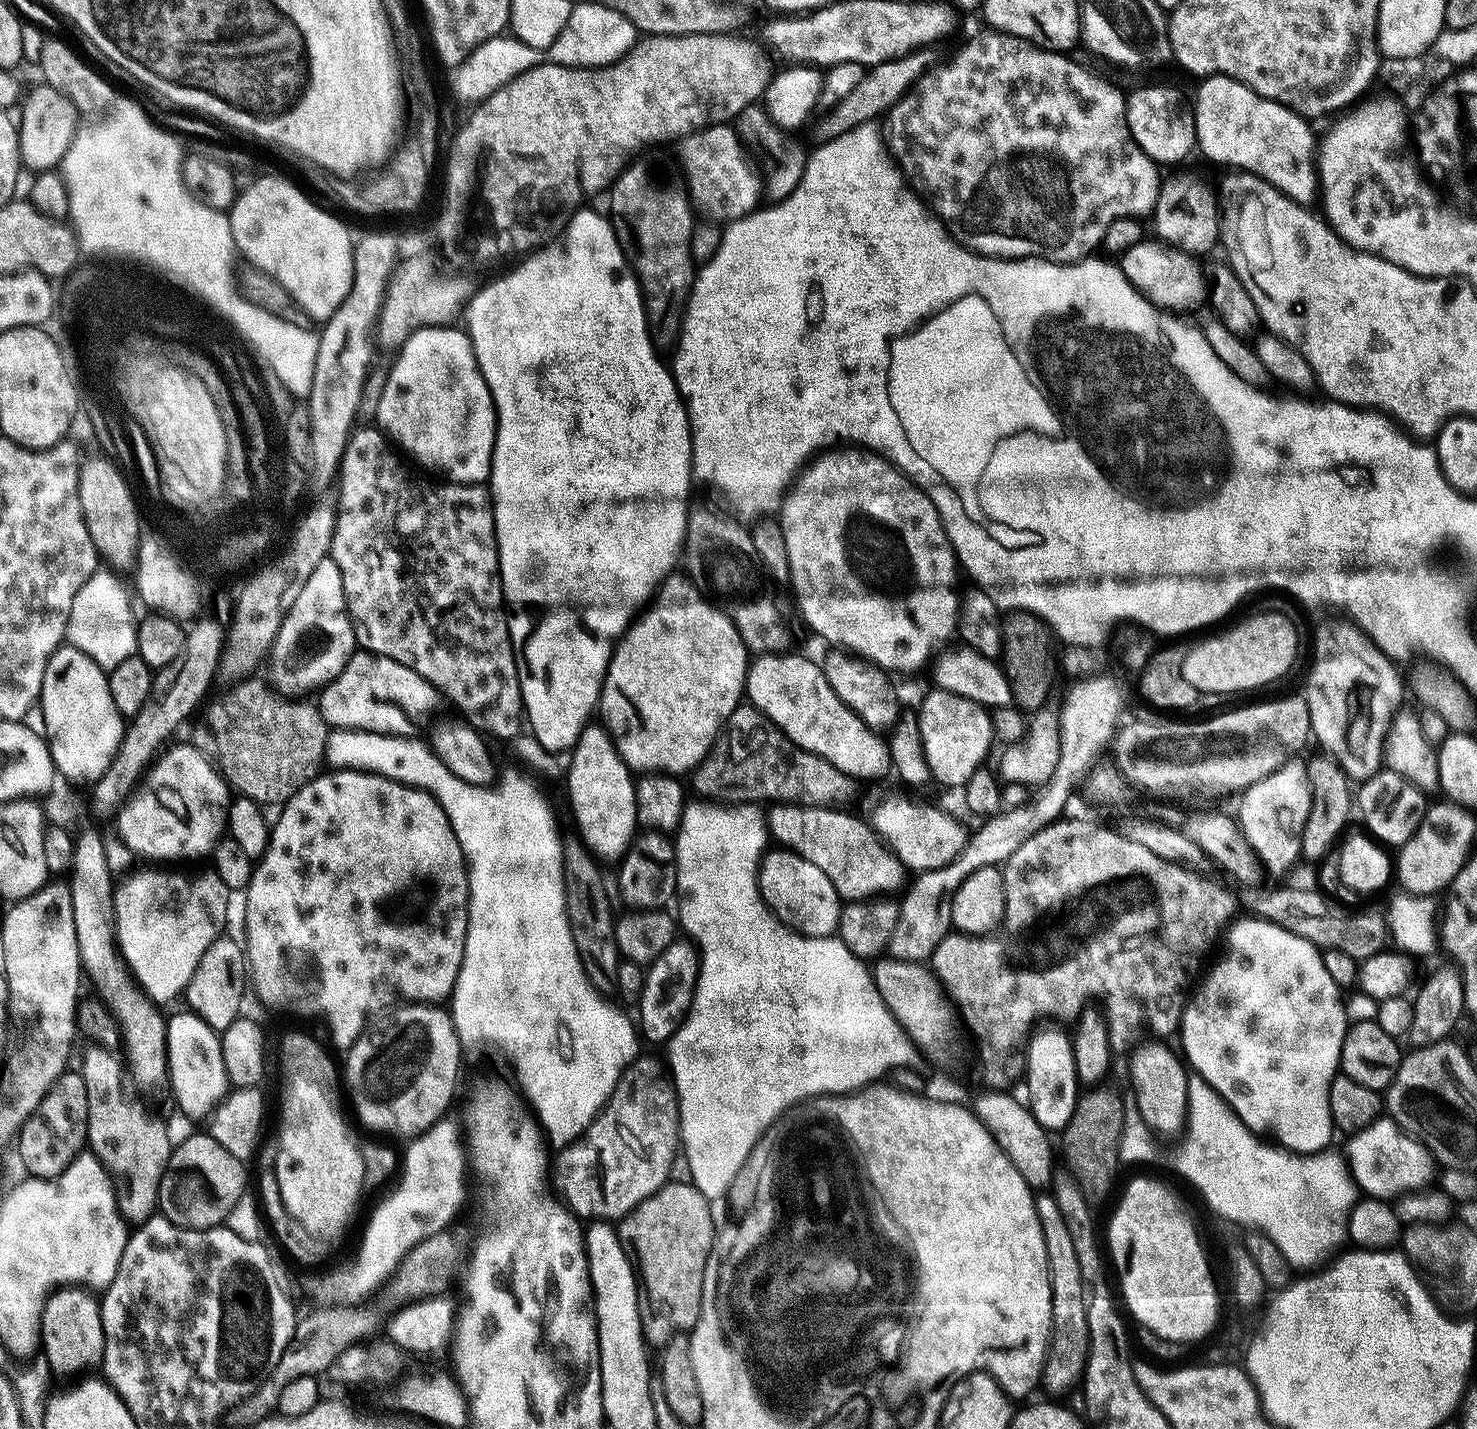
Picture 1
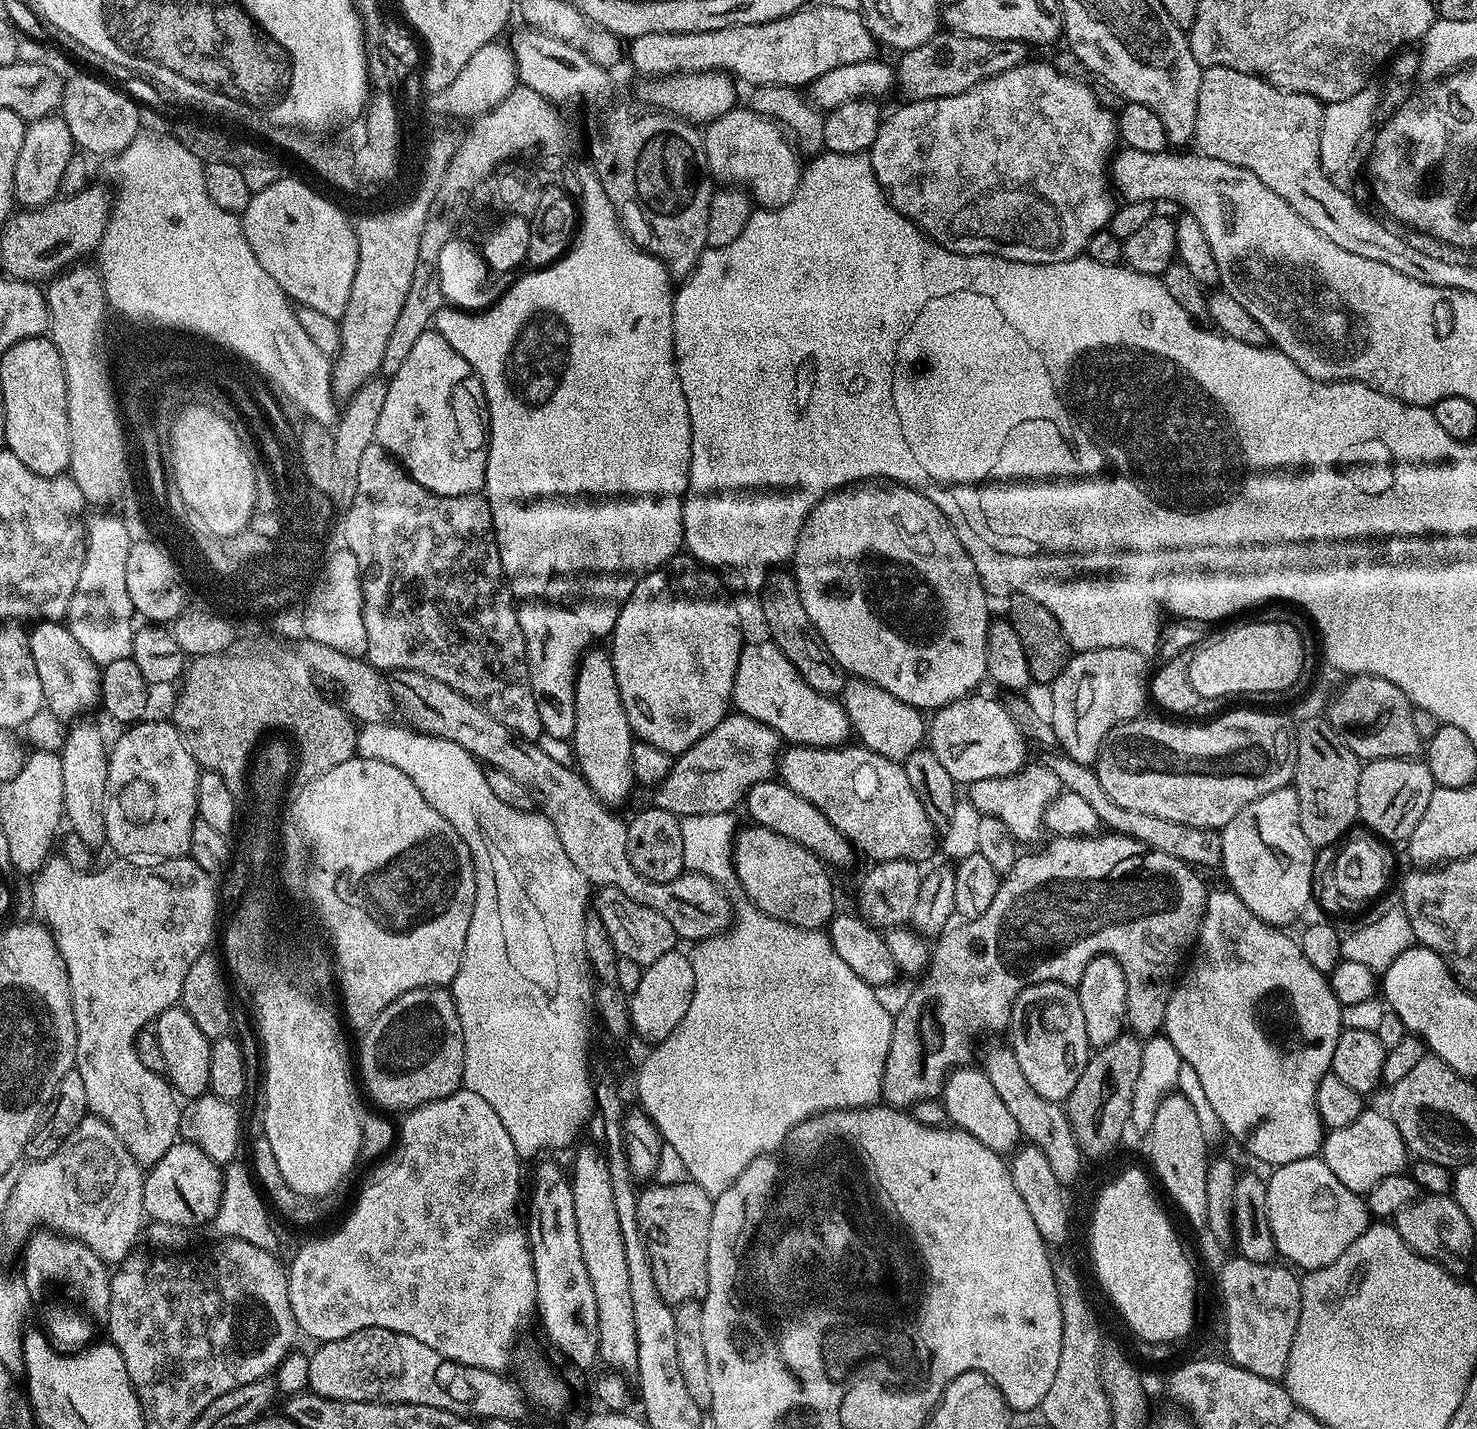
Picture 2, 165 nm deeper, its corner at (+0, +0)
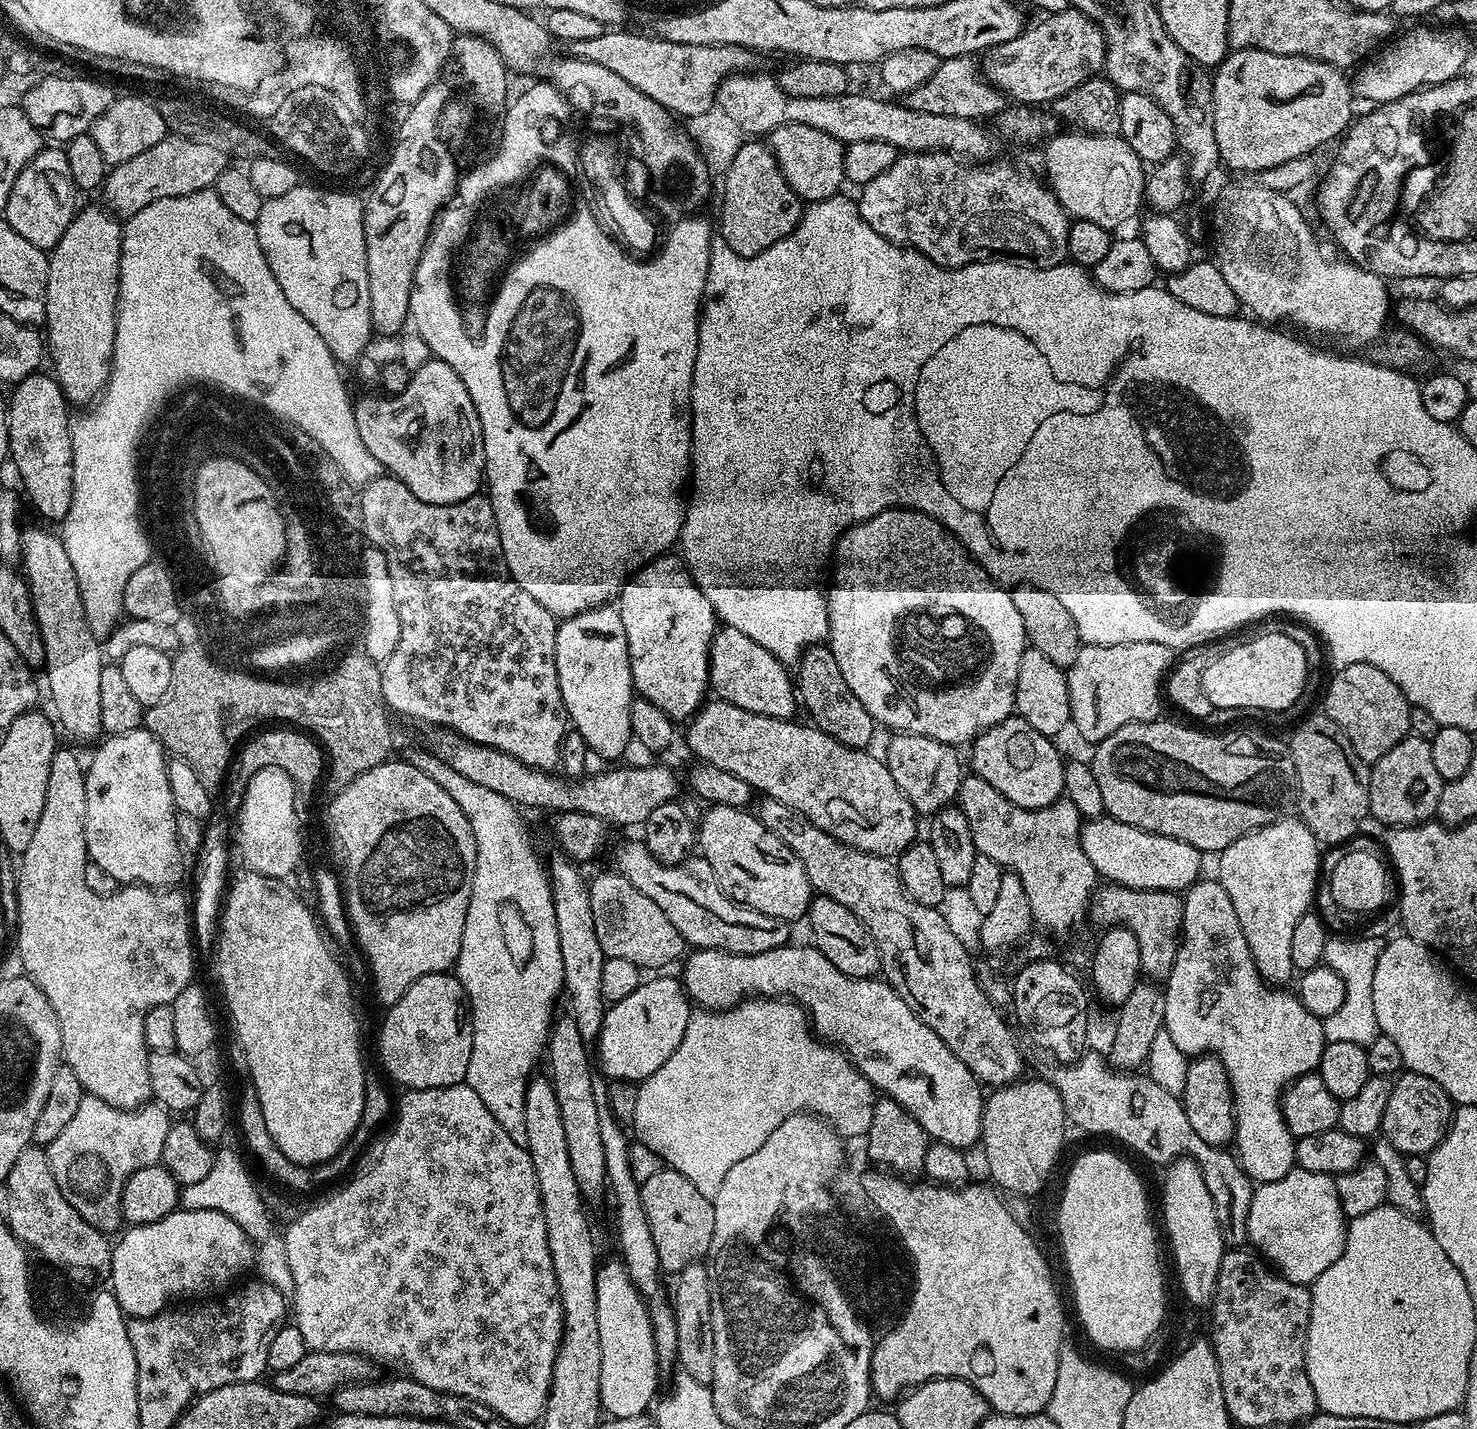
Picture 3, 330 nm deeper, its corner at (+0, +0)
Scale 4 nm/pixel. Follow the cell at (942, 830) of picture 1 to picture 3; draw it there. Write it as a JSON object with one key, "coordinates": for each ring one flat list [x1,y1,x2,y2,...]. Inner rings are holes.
{"coordinates":[[712,698,687,721,688,748,696,755,697,761,708,766,718,766,718,770,735,774,757,793,764,792,760,794,767,799,777,800,788,808,793,808,811,824,826,830,826,834,849,844,851,848,875,856,896,858,910,845,917,843,918,814,906,798,906,794,898,790,898,782,894,782,887,763,881,757,879,760,878,757,871,756,871,751,842,746,842,742,830,738,830,734,811,723,796,723,795,719,779,720,754,714,750,710,742,710,742,706,734,706,725,700]]}

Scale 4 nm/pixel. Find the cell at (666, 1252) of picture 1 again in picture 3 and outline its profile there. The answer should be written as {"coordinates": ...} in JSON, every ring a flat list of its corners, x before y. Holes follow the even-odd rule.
{"coordinates":[[664,1166,661,1167,658,1174,653,1174,652,1177,646,1178,646,1182,640,1185,640,1197,642,1198,642,1210,646,1210,646,1222,650,1222,650,1238,654,1238,654,1250,658,1250,658,1262,665,1273,675,1274,681,1272,686,1266,703,1261,707,1257,710,1250,710,1242,714,1238,714,1206,711,1200,706,1198,706,1194,702,1194,690,1181,682,1178,682,1174,678,1174,674,1169]]}

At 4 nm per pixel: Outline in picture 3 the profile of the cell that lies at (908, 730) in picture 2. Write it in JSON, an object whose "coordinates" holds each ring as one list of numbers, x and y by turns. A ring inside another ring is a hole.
{"coordinates":[[901,732,891,737,888,744,886,763,894,782,898,782,898,790,906,794,906,798,914,806,921,817,935,817,943,808,949,807,960,795,960,756,955,747,943,744,934,738,926,738,918,734]]}

